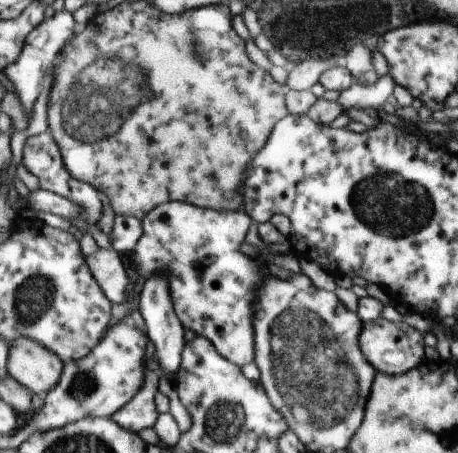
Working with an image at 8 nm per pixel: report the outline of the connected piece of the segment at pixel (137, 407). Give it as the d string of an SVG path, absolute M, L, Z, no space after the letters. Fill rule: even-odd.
M146 369L145 375L145 382L137 396L112 417L120 427L137 433L154 428L161 415L157 408L159 373Z

